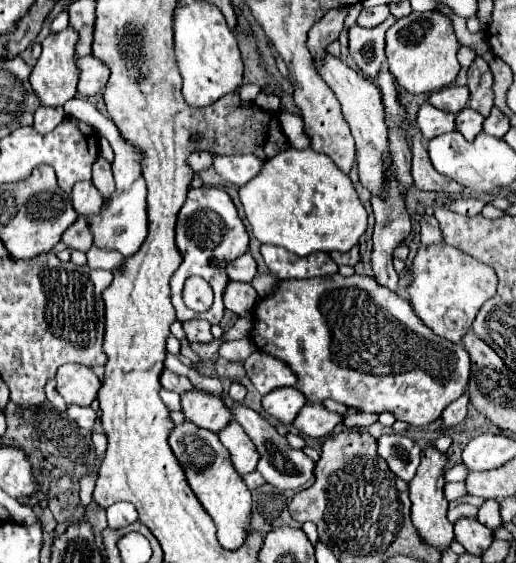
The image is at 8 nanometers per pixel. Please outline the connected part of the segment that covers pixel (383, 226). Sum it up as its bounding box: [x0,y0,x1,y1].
[372,176,410,292]

